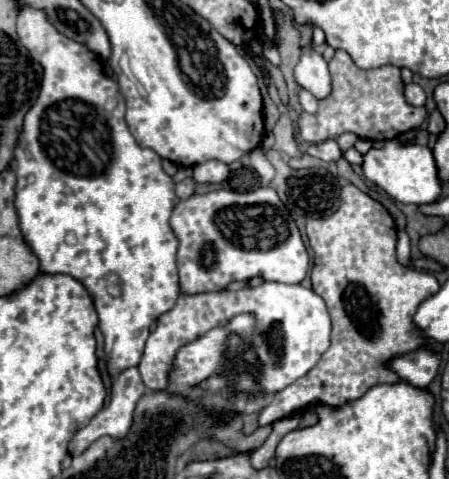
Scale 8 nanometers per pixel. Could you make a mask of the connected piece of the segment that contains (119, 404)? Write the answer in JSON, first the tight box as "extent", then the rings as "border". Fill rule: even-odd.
{"extent":[68,368,146,456],"border":[[[128,368],[128,370],[124,370],[124,372],[112,382],[112,398],[110,398],[110,404],[108,404],[106,408],[102,408],[102,410],[88,422],[88,426],[84,426],[82,430],[78,430],[78,432],[72,436],[72,440],[70,440],[70,444],[68,444],[70,456],[82,454],[82,452],[84,452],[94,440],[98,440],[102,434],[110,436],[112,440],[124,440],[126,434],[128,434],[128,430],[132,428],[134,408],[136,408],[136,402],[140,400],[140,396],[144,394],[144,390],[146,390],[146,388],[144,388],[144,382],[142,382],[142,378],[140,378],[138,368]]]}

